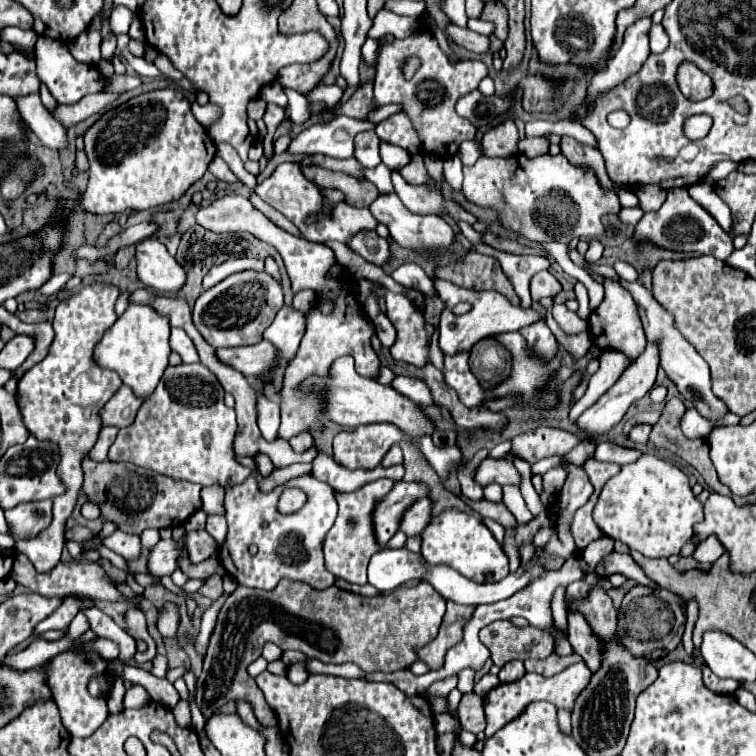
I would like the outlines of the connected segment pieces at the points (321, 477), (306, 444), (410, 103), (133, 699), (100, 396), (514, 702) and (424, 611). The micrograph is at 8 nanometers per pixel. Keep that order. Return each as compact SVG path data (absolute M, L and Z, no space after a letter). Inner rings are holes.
M320 453L312 461L312 475L318 477L318 481L328 483L332 489L336 489L336 493L350 493L350 491L362 487L366 481L380 479L380 477L400 481L404 477L404 465L396 465L396 467L388 467L388 469L378 465L372 471L362 471L362 469L350 471L350 469L342 469L328 455Z
M304 431L304 433L296 435L296 437L292 437L292 439L290 439L290 445L292 445L294 451L302 453L302 451L306 451L306 449L310 449L310 447L314 445L314 437L312 437L310 431Z
M418 31L406 39L394 39L390 43L380 45L376 59L376 83L374 83L374 103L378 107L388 103L400 103L404 105L404 111L414 121L414 127L418 129L422 147L426 153L434 153L438 157L454 157L458 153L458 147L466 139L474 139L476 131L460 131L460 117L454 111L454 105L458 97L474 91L484 77L488 77L488 67L482 61L456 61L450 63L448 55L440 49L438 41L428 31ZM408 55L418 55L422 65L416 71L416 75L406 81L400 65Z
M134 685L132 689L126 691L122 705L124 705L124 709L130 709L130 707L142 707L148 701L150 701L150 695L146 693L146 689L140 687L140 685Z
M90 283L76 295L60 301L52 321L56 337L50 345L46 359L34 365L18 381L16 399L24 415L24 425L34 437L50 439L60 445L62 461L58 465L58 475L68 487L66 495L56 497L52 501L54 519L50 527L32 539L16 541L16 551L26 553L26 557L30 557L30 561L38 571L50 571L60 561L64 549L64 523L70 517L78 491L82 487L80 461L98 441L98 433L102 429L102 419L100 419L102 405L106 405L106 401L122 385L122 379L118 381L118 373L104 369L94 361L94 347L100 343L104 331L118 319L114 311L118 295L120 287L112 283Z
M574 663L570 667L566 667L564 671L560 671L554 677L542 677L538 673L526 673L522 679L512 681L512 683L500 683L498 687L490 689L484 695L484 713L486 713L486 737L492 737L498 729L502 729L506 723L510 723L514 717L518 717L522 713L522 709L532 703L532 701L548 701L552 705L556 705L558 709L568 709L572 711L574 707L574 699L578 697L578 693L588 685L592 673L590 669L586 669L586 665Z
M282 579L272 591L260 591L250 587L238 587L222 605L218 613L218 623L210 637L206 657L204 657L204 671L196 683L196 705L202 711L204 719L208 721L224 703L228 701L246 701L252 705L254 715L262 727L276 727L278 719L270 705L264 701L262 691L258 685L252 683L252 677L246 673L248 665L262 655L262 647L266 643L276 643L284 651L298 649L306 653L310 659L320 659L322 663L358 663L364 671L396 671L408 669L412 663L418 661L416 649L424 647L438 635L438 627L442 623L442 615L446 609L446 601L430 589L430 585L420 583L416 587L398 587L390 595L378 597L362 597L350 591L340 591L338 587L328 589L312 589L302 581Z

